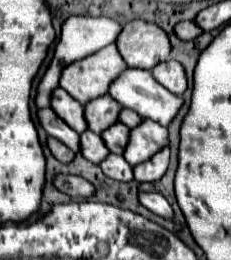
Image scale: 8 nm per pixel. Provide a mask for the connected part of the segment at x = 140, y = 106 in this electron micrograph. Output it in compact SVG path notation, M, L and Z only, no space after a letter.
M127 68L113 86L109 86L109 96L123 104L123 108L131 108L143 118L151 118L161 126L169 126L181 108L181 96L165 90L149 70Z

